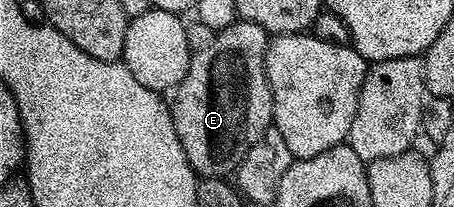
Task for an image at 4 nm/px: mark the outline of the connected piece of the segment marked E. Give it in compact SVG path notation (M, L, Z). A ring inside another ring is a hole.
M235 21L235 23L228 25L224 30L217 32L211 39L214 39L211 43L204 44L199 51L197 48L191 54L188 73L184 77L181 85L173 92L172 98L174 98L174 103L172 99L170 116L174 122L176 133L180 137L180 145L188 157L188 165L194 170L195 176L201 177L202 179L226 179L237 172L244 153L248 153L248 149L252 149L252 145L256 145L256 141L260 141L260 137L264 137L264 133L274 122L274 98L270 92L270 82L266 76L266 44L268 42L268 36L264 29L260 29L260 25L245 21Z

